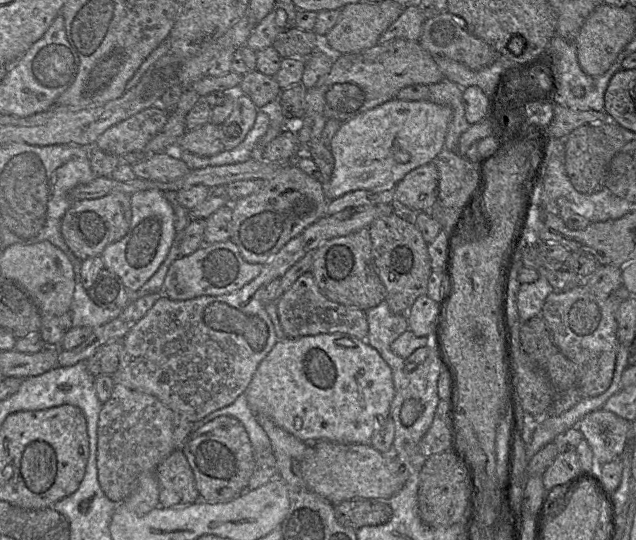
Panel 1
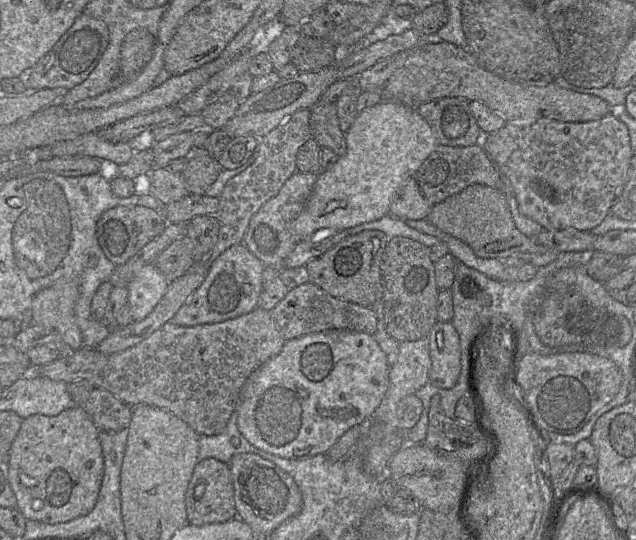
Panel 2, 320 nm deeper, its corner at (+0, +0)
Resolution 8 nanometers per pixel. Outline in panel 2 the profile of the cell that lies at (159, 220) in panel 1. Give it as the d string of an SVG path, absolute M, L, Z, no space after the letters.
M154 263L144 265L126 286L133 320L140 321L148 316L168 286L169 281Z

